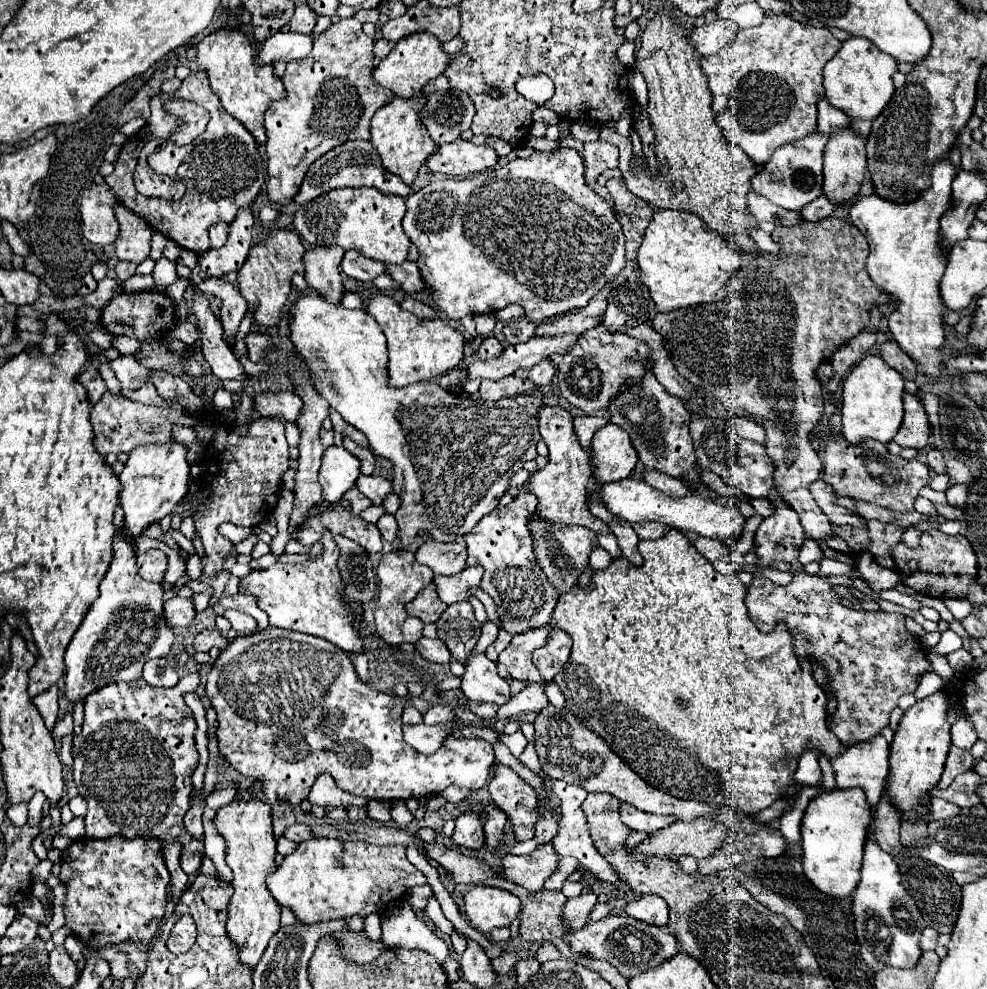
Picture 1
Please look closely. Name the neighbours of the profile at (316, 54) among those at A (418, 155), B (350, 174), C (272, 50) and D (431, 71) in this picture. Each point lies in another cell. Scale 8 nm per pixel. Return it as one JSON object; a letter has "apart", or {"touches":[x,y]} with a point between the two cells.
{"A":{"touches":[374,114]},"B":{"touches":[323,155]},"C":{"touches":[306,56]},"D":{"touches":[380,84]}}

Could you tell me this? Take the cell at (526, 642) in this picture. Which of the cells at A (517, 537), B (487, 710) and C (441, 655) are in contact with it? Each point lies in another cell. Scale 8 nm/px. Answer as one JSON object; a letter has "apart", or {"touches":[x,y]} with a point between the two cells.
{"A":{"touches":[531,629]},"B":"apart","C":"apart"}

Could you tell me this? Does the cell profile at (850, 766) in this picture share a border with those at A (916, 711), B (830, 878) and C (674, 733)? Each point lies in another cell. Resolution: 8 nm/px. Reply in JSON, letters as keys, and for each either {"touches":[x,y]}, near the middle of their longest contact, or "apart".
{"A":{"touches":[889,766]},"B":{"touches":[862,791]},"C":{"touches":[837,753]}}

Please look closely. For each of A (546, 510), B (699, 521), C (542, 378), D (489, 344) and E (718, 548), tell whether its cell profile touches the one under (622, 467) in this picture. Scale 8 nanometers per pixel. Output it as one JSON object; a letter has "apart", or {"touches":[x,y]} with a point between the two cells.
{"A":{"touches":[592,465]},"B":{"touches":[618,480]},"C":"apart","D":"apart","E":"apart"}

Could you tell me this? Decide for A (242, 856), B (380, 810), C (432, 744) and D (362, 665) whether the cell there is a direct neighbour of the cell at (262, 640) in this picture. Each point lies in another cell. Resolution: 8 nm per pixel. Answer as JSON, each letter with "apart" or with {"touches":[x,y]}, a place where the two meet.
{"A":{"touches":[267,800]},"B":{"touches":[378,799]},"C":{"touches":[416,749]},"D":{"touches":[356,671]}}

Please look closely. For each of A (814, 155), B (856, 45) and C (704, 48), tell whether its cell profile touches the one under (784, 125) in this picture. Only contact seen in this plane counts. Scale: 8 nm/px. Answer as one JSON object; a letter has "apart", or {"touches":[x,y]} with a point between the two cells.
{"A":{"touches":[789,143]},"B":{"touches":[824,68]},"C":{"touches":[710,55]}}

